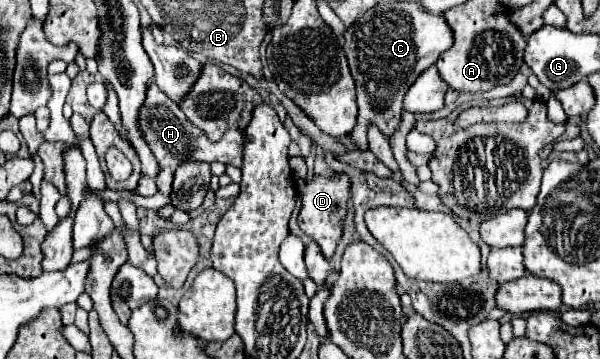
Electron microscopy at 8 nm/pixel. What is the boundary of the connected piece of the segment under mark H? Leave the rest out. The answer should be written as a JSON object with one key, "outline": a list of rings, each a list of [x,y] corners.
{"outline":[[[149,84],[147,90],[147,98],[145,104],[139,112],[139,128],[147,140],[147,144],[151,146],[155,158],[159,160],[159,166],[165,168],[177,168],[183,162],[189,160],[201,160],[201,162],[223,162],[223,164],[231,164],[241,168],[243,166],[243,132],[241,130],[229,130],[225,132],[225,136],[211,144],[203,132],[199,132],[181,112],[181,108],[171,102],[169,98],[165,98],[165,94],[155,86]]]}

